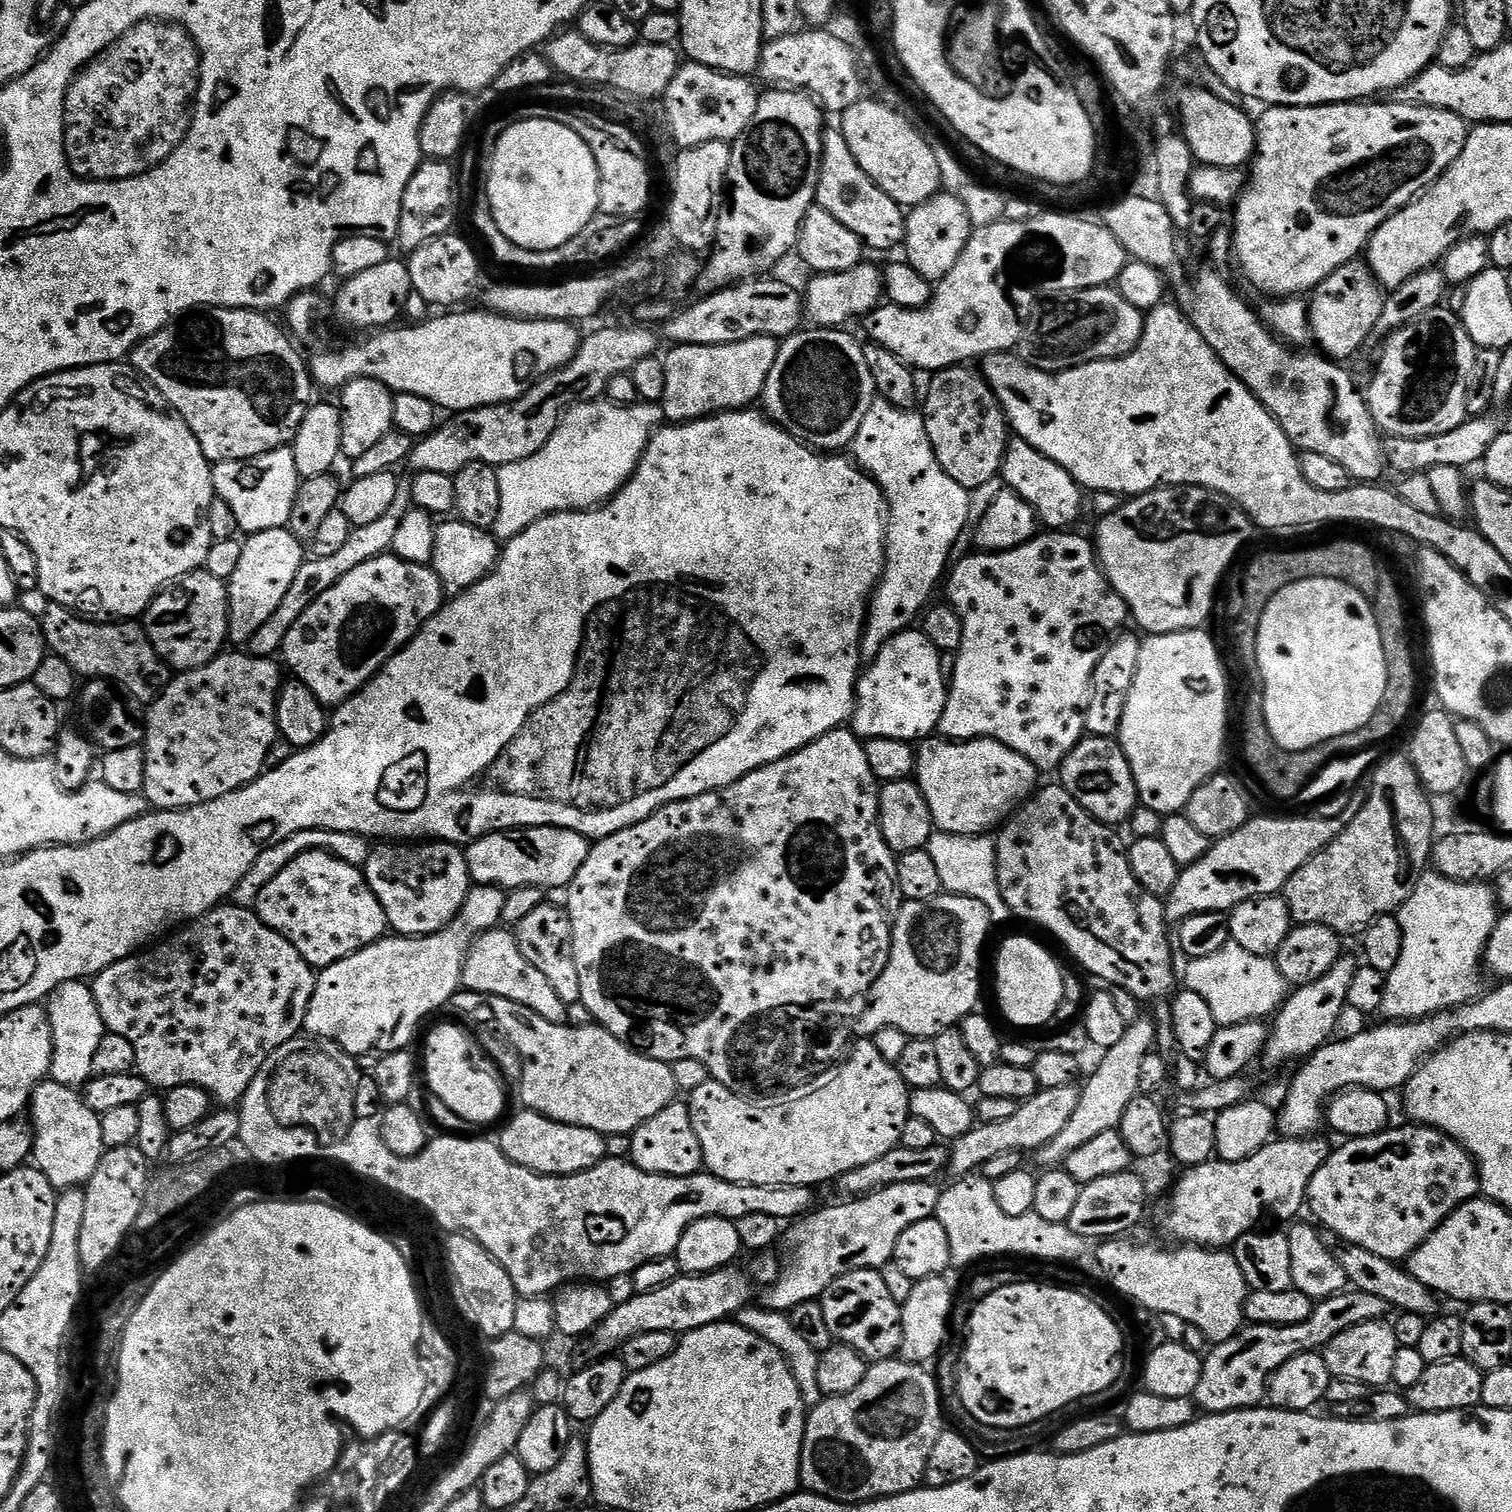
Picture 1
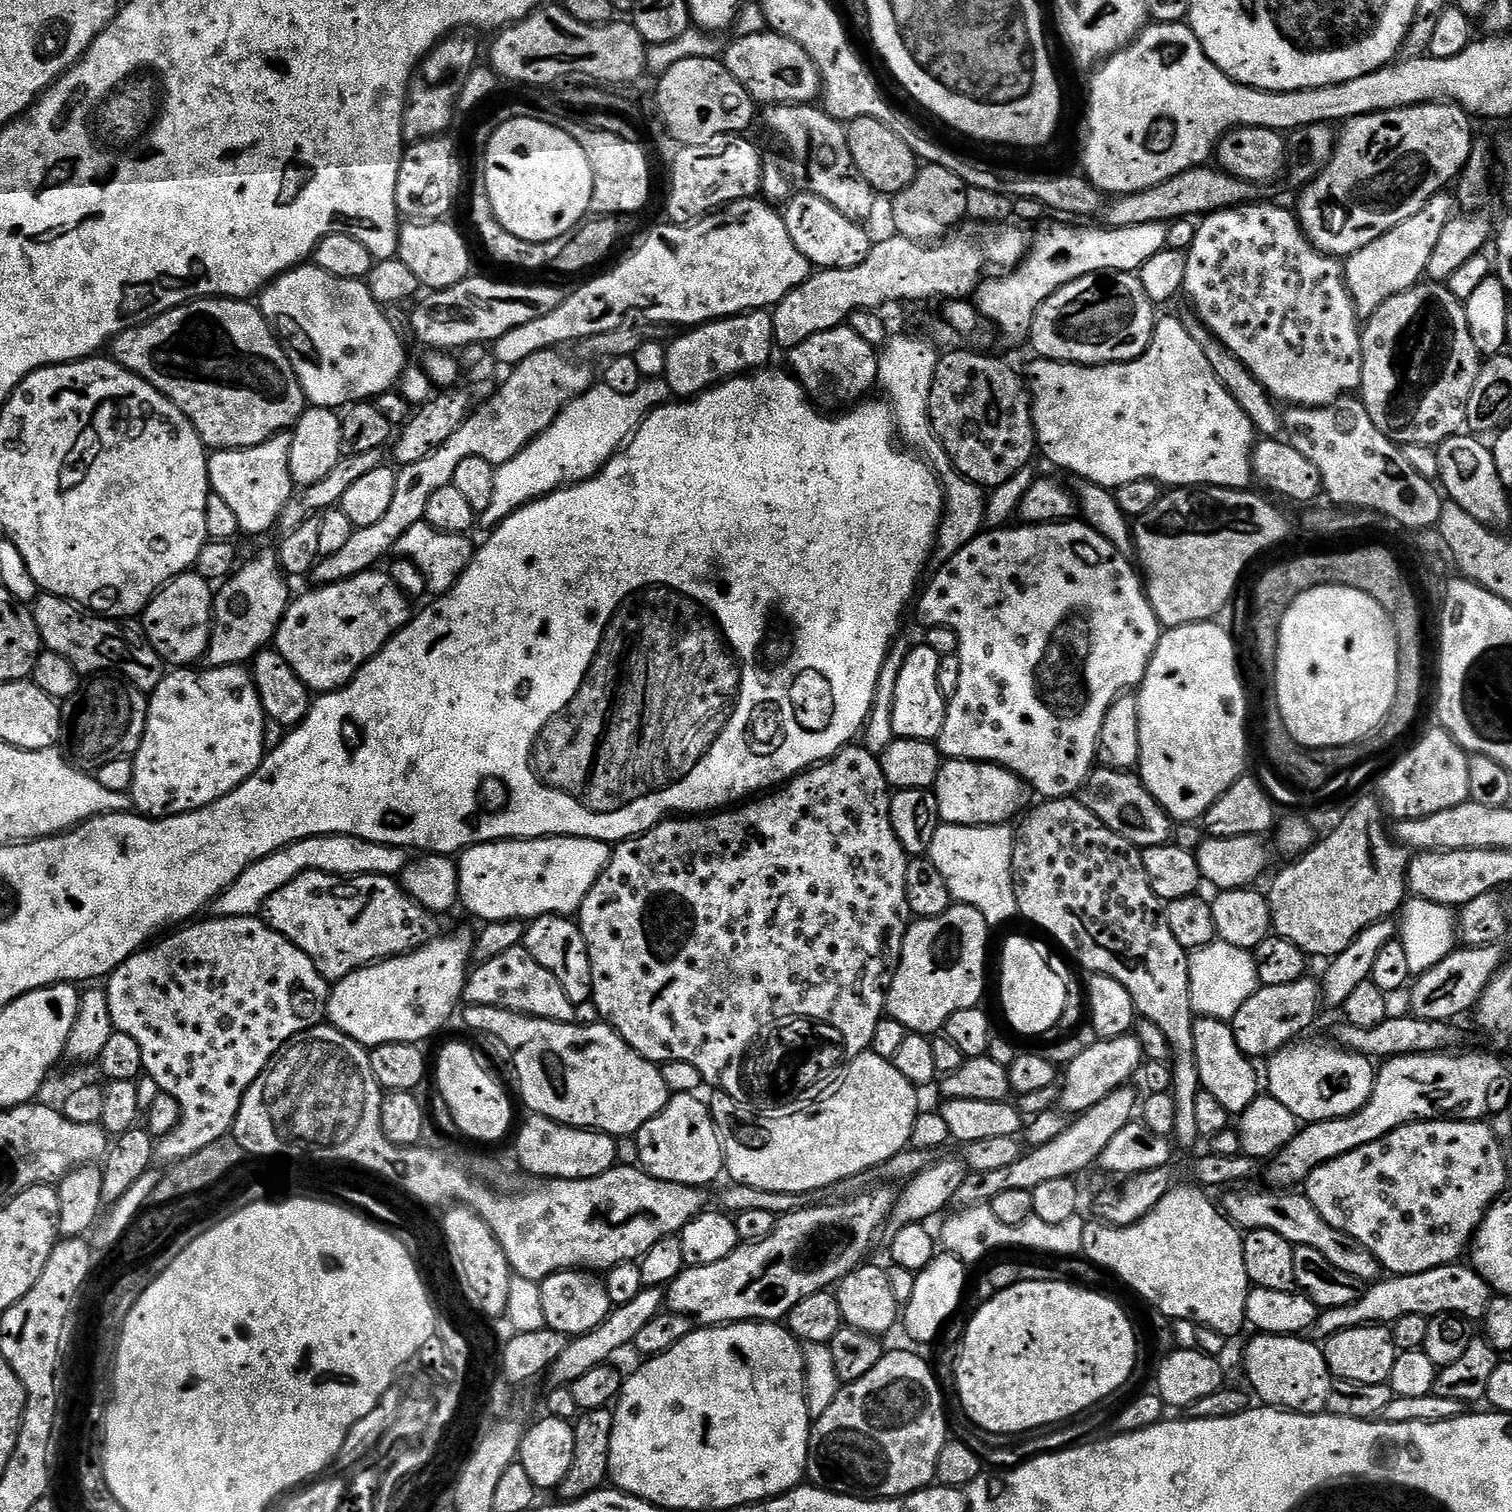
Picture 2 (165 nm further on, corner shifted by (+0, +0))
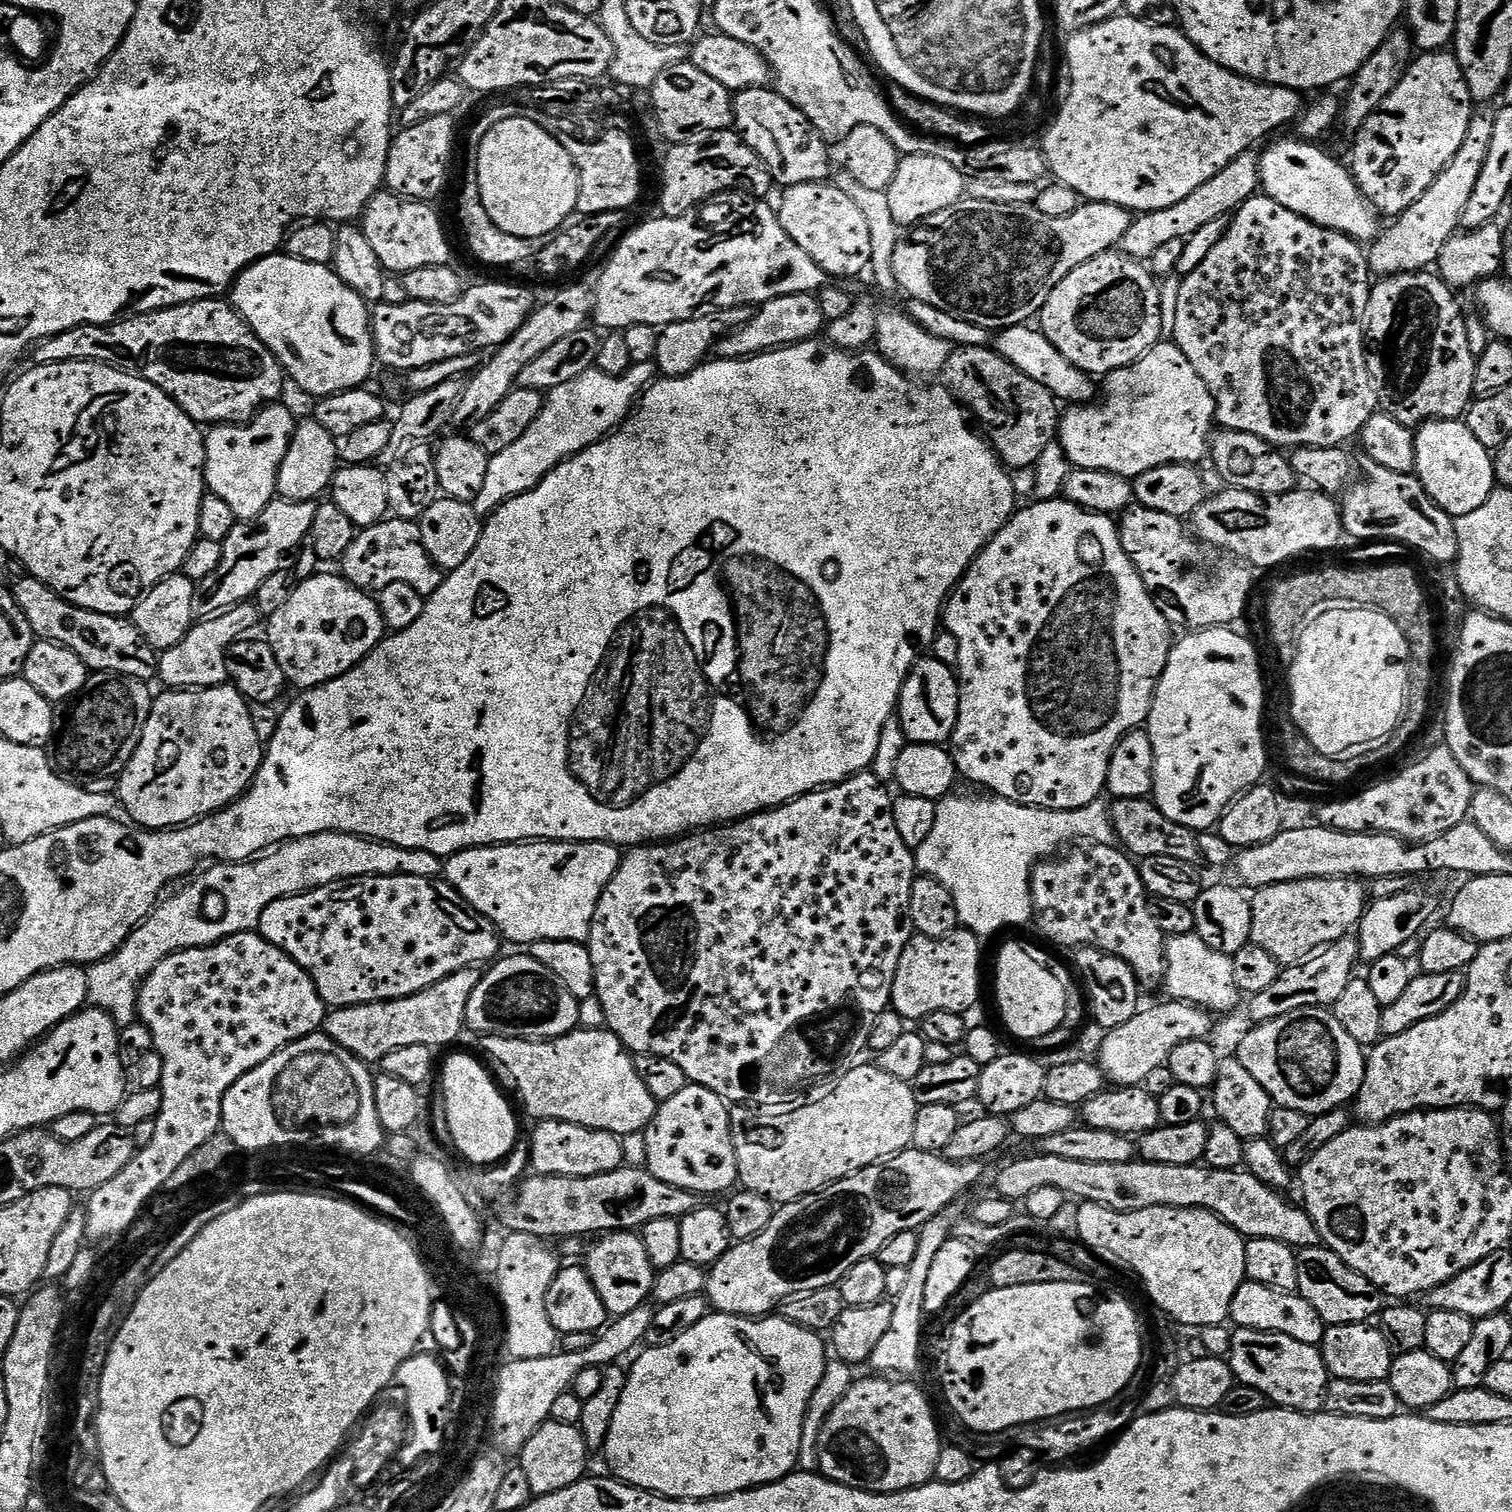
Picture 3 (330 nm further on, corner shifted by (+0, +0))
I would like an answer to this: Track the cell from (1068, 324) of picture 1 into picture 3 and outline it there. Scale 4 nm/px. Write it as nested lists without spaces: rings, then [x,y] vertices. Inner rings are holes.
[[[1120,250],[1103,252],[1101,256],[1095,256],[1090,262],[1086,262],[1082,266],[1075,268],[1069,276],[1062,278],[1062,282],[1058,282],[1058,286],[1054,286],[1054,290],[1050,294],[1046,306],[1040,311],[1038,327],[1044,333],[1044,337],[1058,350],[1058,354],[1062,354],[1064,358],[1074,366],[1078,366],[1083,372],[1087,372],[1089,376],[1103,378],[1114,370],[1125,368],[1126,366],[1130,366],[1134,361],[1140,360],[1154,345],[1161,343],[1162,336],[1160,336],[1160,331],[1163,328],[1165,331],[1166,316],[1164,320],[1164,312],[1160,309],[1160,288],[1156,283],[1158,283],[1157,277],[1141,261],[1124,255],[1123,251]]]

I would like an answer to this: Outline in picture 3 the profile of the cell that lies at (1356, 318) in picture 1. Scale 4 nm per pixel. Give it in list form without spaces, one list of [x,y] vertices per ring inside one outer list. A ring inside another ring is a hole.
[[[1488,110],[1477,111],[1473,115],[1470,126],[1466,129],[1466,139],[1462,142],[1462,150],[1458,150],[1458,154],[1454,154],[1454,158],[1444,168],[1444,172],[1438,174],[1434,186],[1430,186],[1430,190],[1426,190],[1426,194],[1422,194],[1422,198],[1418,202],[1414,202],[1414,206],[1410,206],[1410,210],[1395,217],[1389,223],[1392,225],[1389,228],[1387,225],[1380,235],[1371,241],[1366,255],[1368,267],[1373,277],[1383,278],[1401,276],[1407,272],[1423,272],[1431,269],[1437,263],[1443,247],[1450,242],[1452,236],[1457,234],[1461,227],[1462,214],[1470,203],[1470,196],[1474,194],[1474,186],[1478,186],[1478,178],[1482,175],[1482,166],[1486,166],[1486,154],[1490,154],[1490,142],[1494,139],[1495,122],[1496,117],[1491,111],[1489,113]]]

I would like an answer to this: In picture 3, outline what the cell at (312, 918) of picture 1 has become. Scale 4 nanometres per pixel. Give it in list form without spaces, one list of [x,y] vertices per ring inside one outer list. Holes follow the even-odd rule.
[[[399,874],[355,876],[349,880],[336,880],[332,884],[315,888],[309,892],[299,892],[297,896],[287,896],[270,902],[270,906],[266,906],[266,910],[262,910],[258,931],[261,936],[266,938],[266,942],[278,946],[278,950],[282,950],[287,956],[294,958],[294,962],[298,962],[298,966],[302,966],[302,970],[306,970],[306,974],[310,974],[322,1002],[329,1009],[349,1008],[355,1004],[377,1004],[383,1000],[397,1000],[413,996],[442,982],[448,975],[452,975],[456,971],[473,966],[484,966],[495,961],[501,955],[500,944],[502,945],[502,937],[494,926],[494,922],[490,922],[490,918],[486,918],[481,912],[474,910],[474,906],[470,906],[470,902],[466,902],[466,898],[462,898],[462,894],[458,894],[458,890],[452,887],[447,880],[431,876],[401,876]]]

